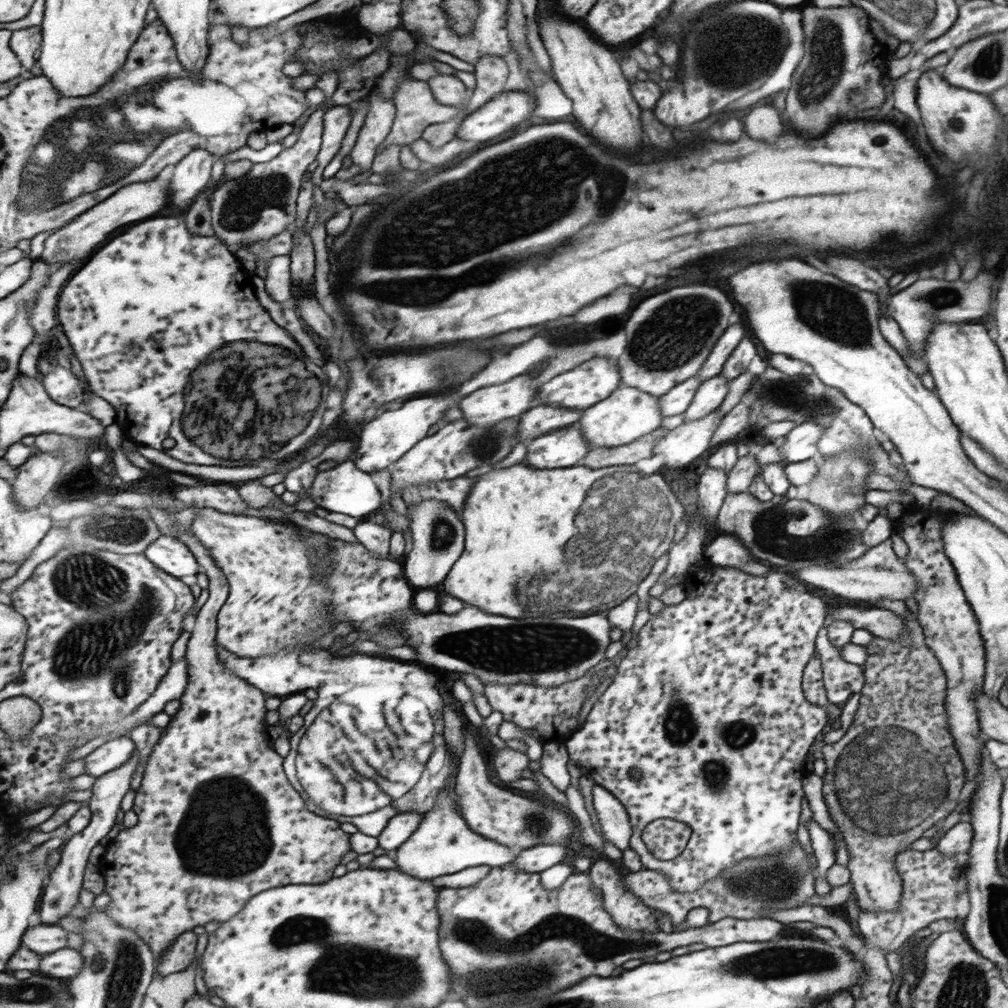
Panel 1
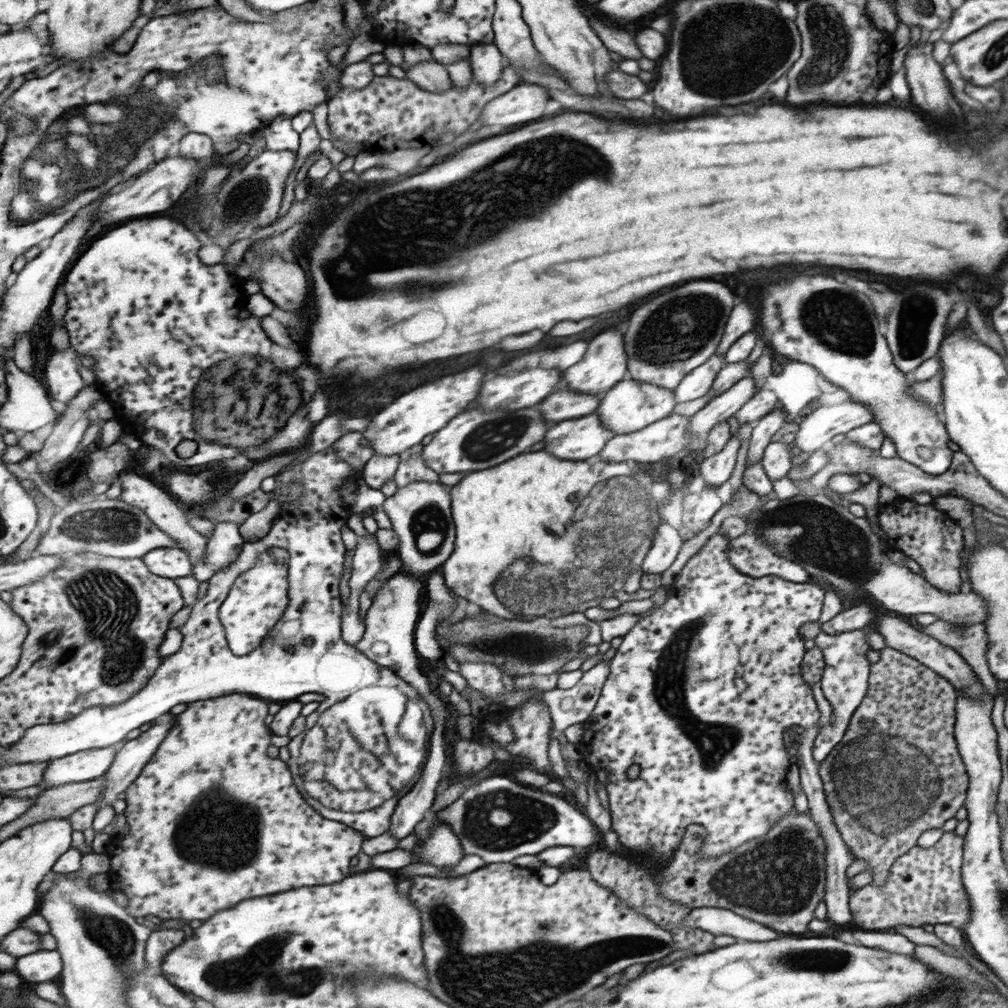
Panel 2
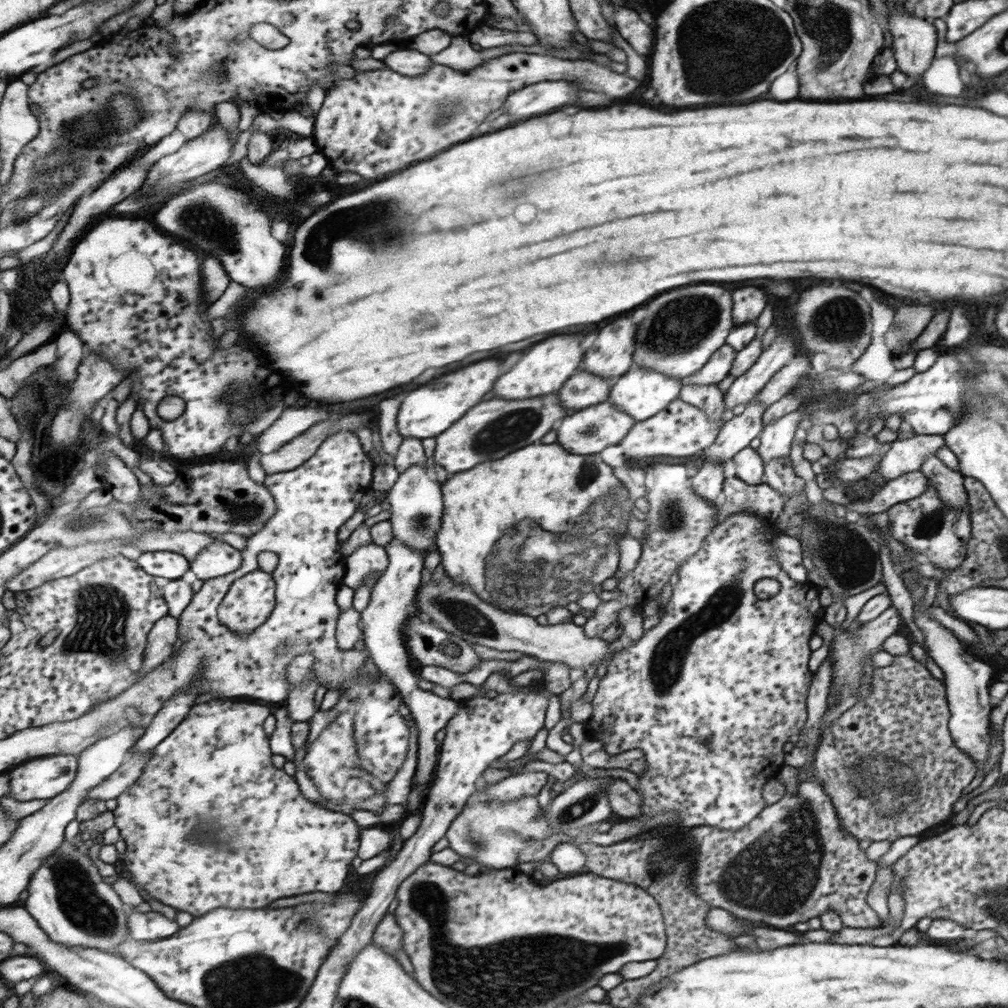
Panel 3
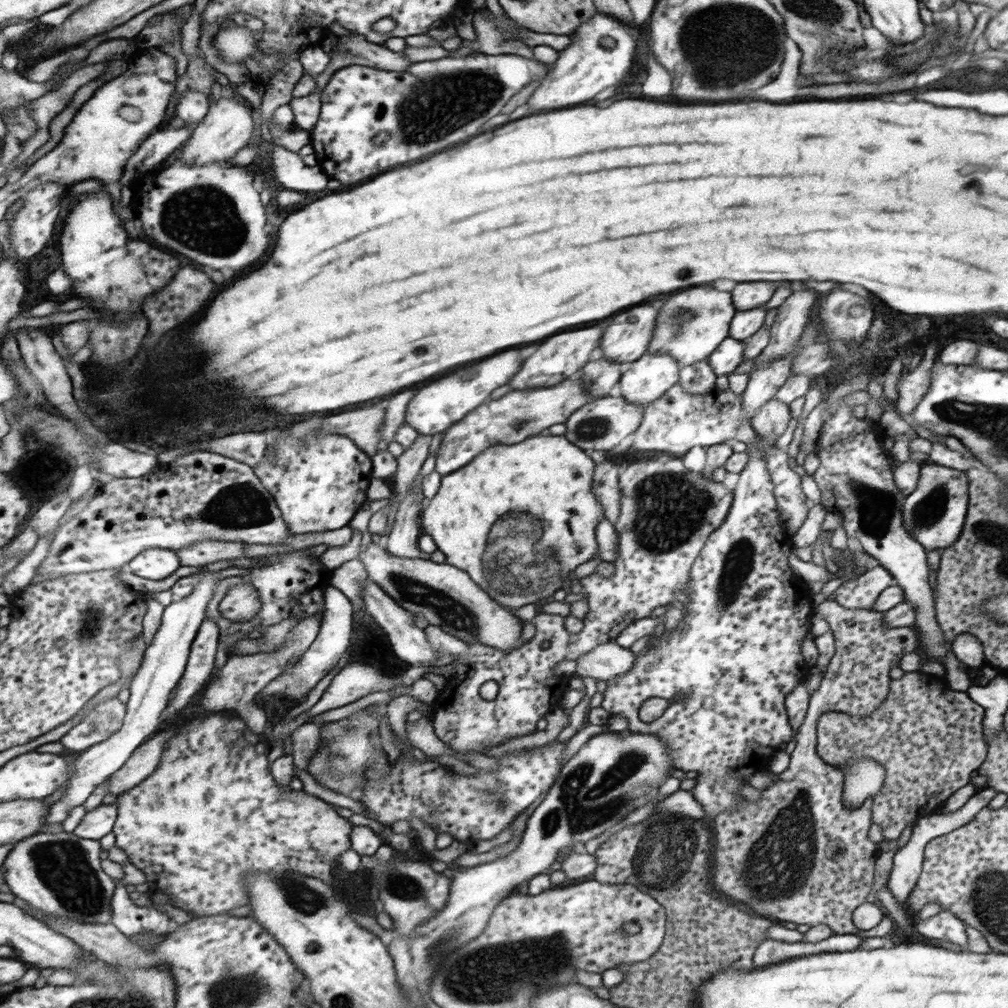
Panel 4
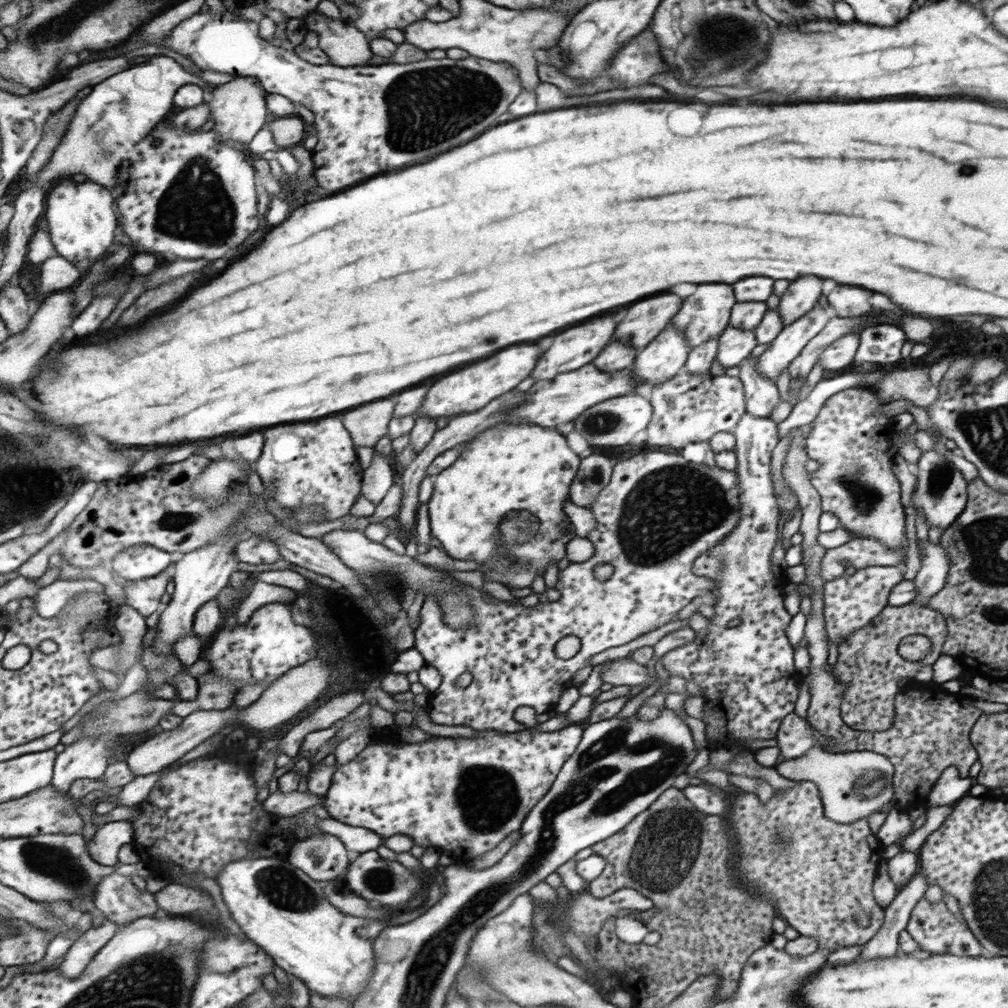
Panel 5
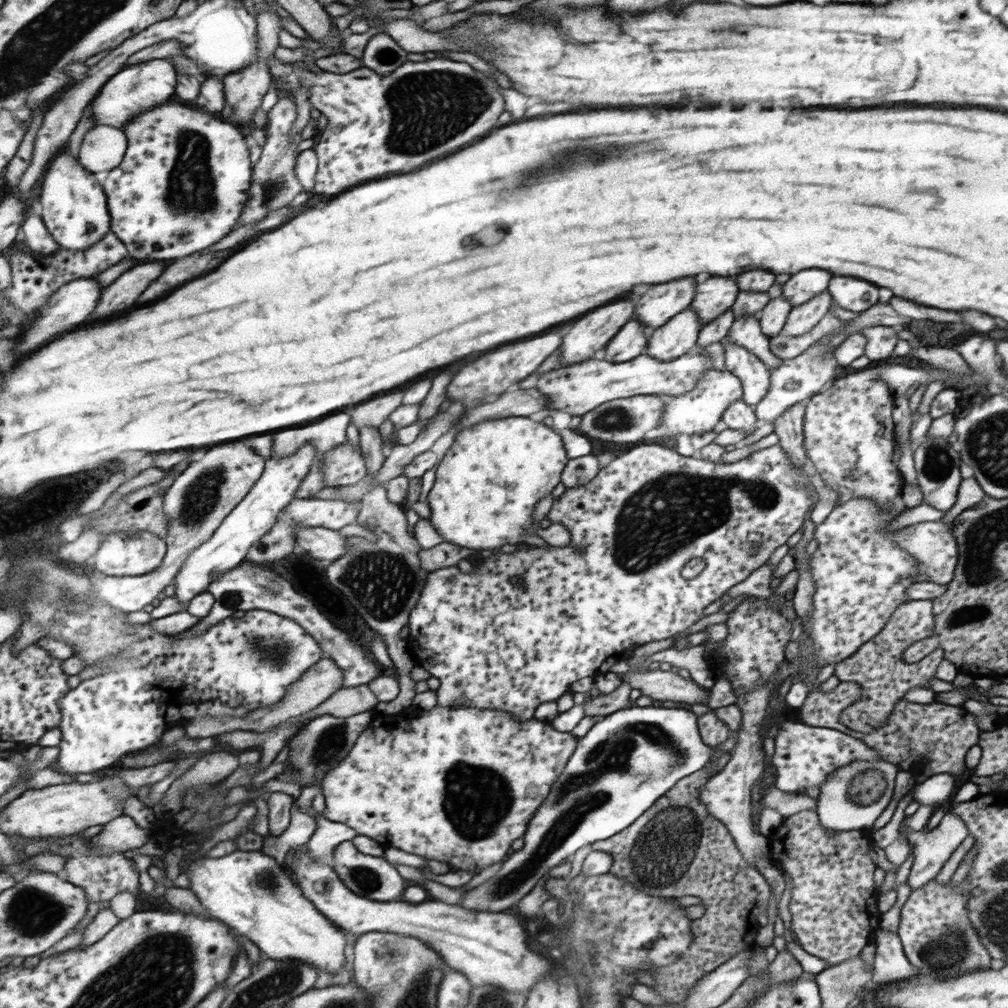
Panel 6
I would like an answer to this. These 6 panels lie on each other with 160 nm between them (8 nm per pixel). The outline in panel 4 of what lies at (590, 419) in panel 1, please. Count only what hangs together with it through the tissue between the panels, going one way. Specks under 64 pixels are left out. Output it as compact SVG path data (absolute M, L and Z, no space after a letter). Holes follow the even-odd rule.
M645 352L619 378L620 396L636 405L649 405L679 383L680 367L669 355Z

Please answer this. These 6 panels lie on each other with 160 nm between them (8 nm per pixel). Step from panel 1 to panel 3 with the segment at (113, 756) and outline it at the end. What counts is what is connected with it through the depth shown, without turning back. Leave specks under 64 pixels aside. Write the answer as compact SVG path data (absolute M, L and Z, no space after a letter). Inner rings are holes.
M51 755L31 759L10 770L11 792L8 796L21 802L33 800L52 800L72 786L79 771L81 760L77 755Z

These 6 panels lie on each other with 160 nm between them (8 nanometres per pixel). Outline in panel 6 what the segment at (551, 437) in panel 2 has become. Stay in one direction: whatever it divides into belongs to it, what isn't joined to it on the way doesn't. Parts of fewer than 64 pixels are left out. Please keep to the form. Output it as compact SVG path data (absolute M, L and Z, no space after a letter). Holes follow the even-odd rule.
M636 395L597 405L595 409L580 416L581 420L577 430L584 436L605 440L605 442L631 444L631 442L639 442L647 430L655 428L663 414L663 400L660 397L657 395Z

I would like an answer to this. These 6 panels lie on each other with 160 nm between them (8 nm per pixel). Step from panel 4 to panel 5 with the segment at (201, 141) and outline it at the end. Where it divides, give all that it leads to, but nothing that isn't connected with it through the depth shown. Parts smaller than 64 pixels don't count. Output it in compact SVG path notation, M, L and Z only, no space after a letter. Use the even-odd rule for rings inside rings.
M236 77L228 83L218 85L209 102L210 119L214 122L211 129L217 131L218 137L229 146L246 146L261 128L267 127L265 122L270 120L271 114L265 100L266 94L262 82L253 77Z

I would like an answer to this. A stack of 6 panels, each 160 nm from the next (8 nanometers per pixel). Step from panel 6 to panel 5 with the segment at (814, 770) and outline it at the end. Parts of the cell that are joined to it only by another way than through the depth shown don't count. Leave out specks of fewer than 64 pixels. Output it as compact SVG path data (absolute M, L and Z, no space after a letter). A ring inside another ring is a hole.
M789 713L788 717L781 722L781 726L776 734L776 747L783 761L797 759L807 753L813 745L819 745L823 750L827 745L827 738L821 736L803 718Z

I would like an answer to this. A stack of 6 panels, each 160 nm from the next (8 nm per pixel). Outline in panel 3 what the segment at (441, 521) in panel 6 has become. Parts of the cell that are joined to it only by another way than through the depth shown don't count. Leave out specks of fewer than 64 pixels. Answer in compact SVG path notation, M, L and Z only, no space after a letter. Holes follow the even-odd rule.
M559 443L523 446L517 452L511 452L493 462L480 462L481 466L473 465L469 470L452 473L447 476L442 485L444 498L443 526L437 533L437 546L442 554L444 574L455 580L456 583L465 583L470 589L485 602L495 605L500 611L524 613L535 618L545 614L551 607L565 607L567 603L575 602L579 594L592 593L593 586L601 590L605 586L606 578L617 578L617 570L621 570L621 538L625 538L629 529L629 513L638 515L633 501L624 498L624 490L620 481L613 475L613 466L605 462L596 454L571 454Z

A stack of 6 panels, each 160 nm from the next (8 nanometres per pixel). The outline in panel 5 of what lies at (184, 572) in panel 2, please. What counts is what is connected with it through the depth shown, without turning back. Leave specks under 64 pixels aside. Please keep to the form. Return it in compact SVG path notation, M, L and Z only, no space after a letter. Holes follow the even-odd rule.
M143 543L124 548L108 567L127 581L138 581L159 576L171 563L169 551Z

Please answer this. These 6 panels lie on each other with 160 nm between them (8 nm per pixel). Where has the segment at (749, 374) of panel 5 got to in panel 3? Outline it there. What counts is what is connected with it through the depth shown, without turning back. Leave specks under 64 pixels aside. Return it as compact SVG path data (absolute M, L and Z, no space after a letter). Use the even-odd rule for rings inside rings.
M795 410L780 416L772 423L765 425L758 434L760 444L756 451L761 460L767 462L771 459L789 459L789 449L793 440L793 432L803 417L800 411Z

